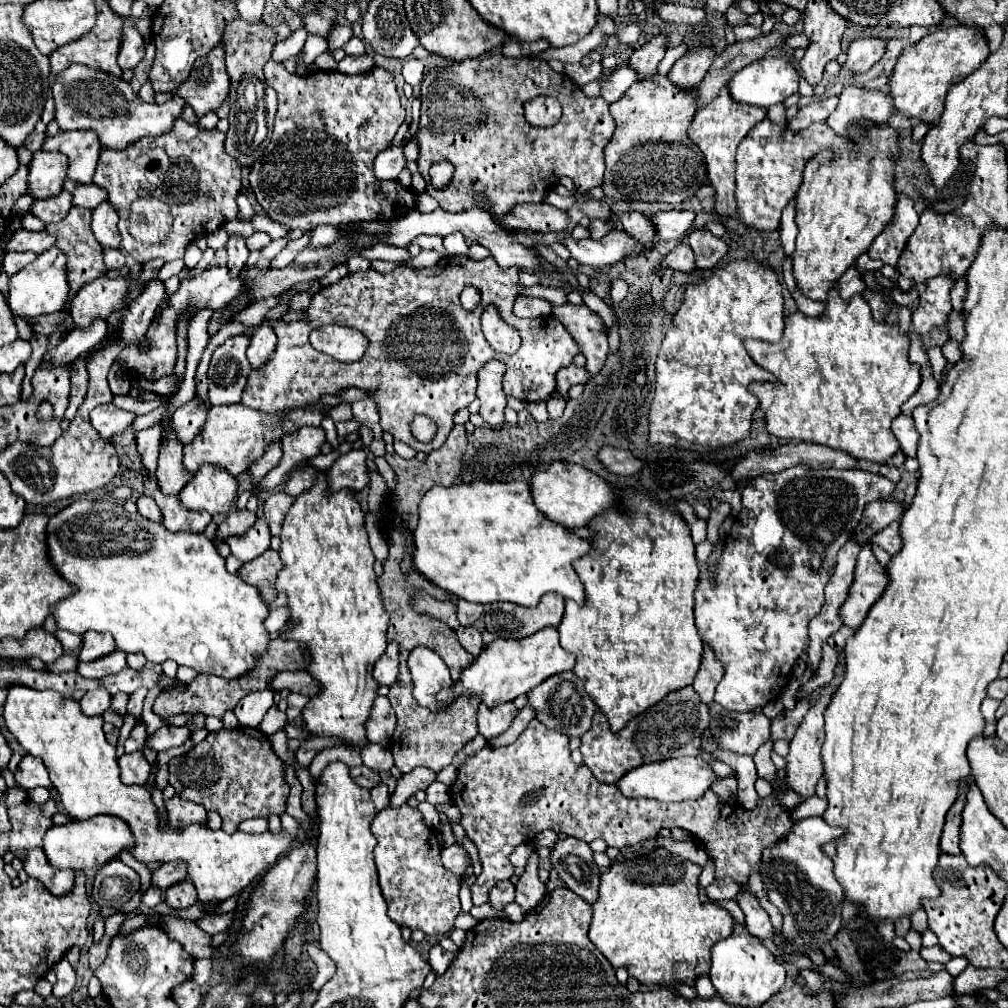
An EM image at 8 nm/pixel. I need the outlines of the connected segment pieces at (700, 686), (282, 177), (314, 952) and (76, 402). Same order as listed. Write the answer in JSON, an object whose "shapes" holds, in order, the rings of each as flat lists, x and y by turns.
{"shapes":[[[705,645,701,669,699,669,699,673,695,677,695,683,693,683,693,689,697,691,697,695,701,697,703,703,707,703,707,705,713,703,715,687,719,685,721,679,723,679,723,665,717,661,713,651,707,649,707,645]],[[281,63,265,65,265,81,277,91,279,107,275,113,275,129,269,137,259,161,253,163,249,183,257,203,265,213,289,227,311,231,315,225,345,225,349,221,385,221,405,215,415,207,413,189,401,187,397,181,381,183,373,177,373,159,387,149,399,125,405,121,395,81,383,67,373,67,365,75,345,75,339,71,311,71,303,77,289,73]],[[307,943,305,949,307,949,309,957,311,957,311,959,315,961,315,965,317,965,317,973,315,973,315,979,313,979,311,989,321,989,321,987,335,975,337,965,335,965,335,961,333,961,327,953,323,953,323,949,319,949,319,947,311,945,311,943]],[[75,359,71,363,71,397,69,397,69,421,75,417,77,407,81,405,83,397,85,397,85,363,79,359]]]}

